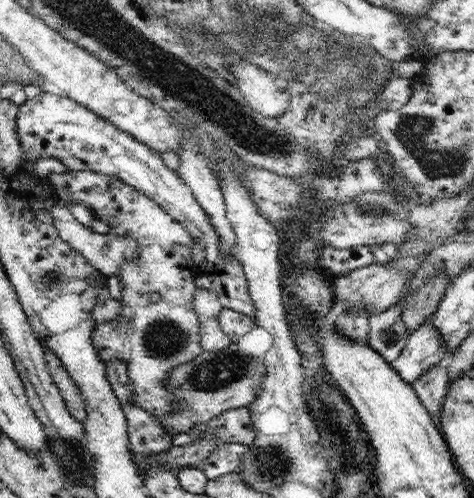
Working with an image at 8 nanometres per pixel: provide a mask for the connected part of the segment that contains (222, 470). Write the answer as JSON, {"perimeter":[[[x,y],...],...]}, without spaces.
{"perimeter":[[[230,443],[220,444],[202,462],[202,470],[208,481],[228,473],[240,473],[240,463],[248,445]]]}

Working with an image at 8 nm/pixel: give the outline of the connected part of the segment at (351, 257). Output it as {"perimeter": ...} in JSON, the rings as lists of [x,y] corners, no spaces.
{"perimeter":[[[327,245],[320,253],[318,262],[320,268],[323,268],[333,277],[368,266],[375,262],[375,258],[369,246],[351,246],[347,249],[337,249],[332,245]]]}

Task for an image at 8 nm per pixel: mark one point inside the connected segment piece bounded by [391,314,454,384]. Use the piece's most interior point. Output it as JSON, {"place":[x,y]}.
{"place":[424,349]}

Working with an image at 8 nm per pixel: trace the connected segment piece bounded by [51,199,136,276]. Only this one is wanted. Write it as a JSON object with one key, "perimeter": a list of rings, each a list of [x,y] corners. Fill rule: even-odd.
{"perimeter":[[[56,201],[51,208],[54,226],[60,235],[60,238],[71,246],[76,252],[79,252],[96,270],[104,275],[116,275],[124,262],[132,260],[136,256],[136,241],[128,237],[114,235],[112,233],[100,234],[90,227],[84,226],[70,212],[70,205],[66,201]]]}

